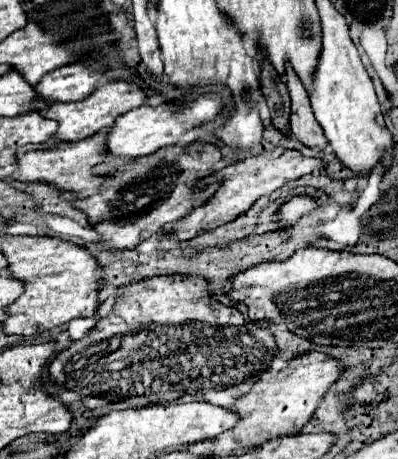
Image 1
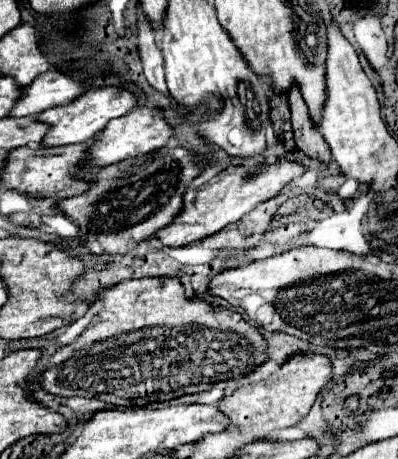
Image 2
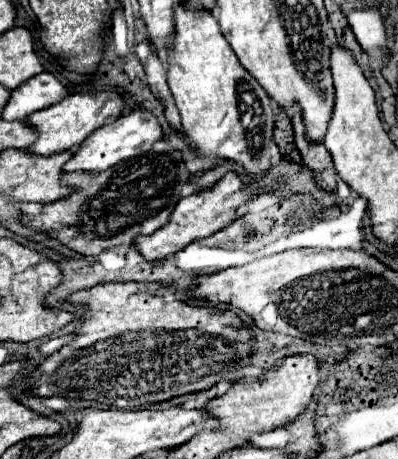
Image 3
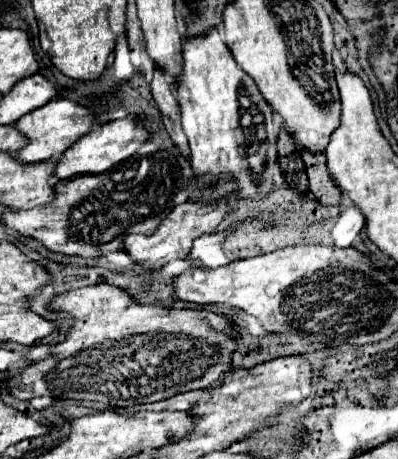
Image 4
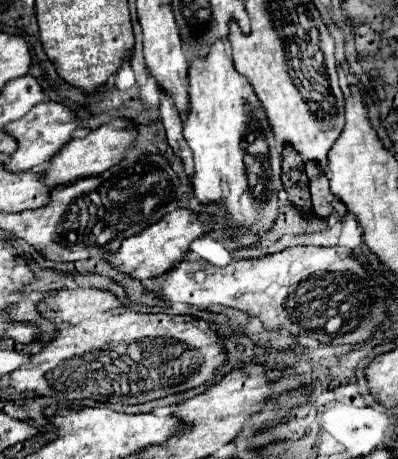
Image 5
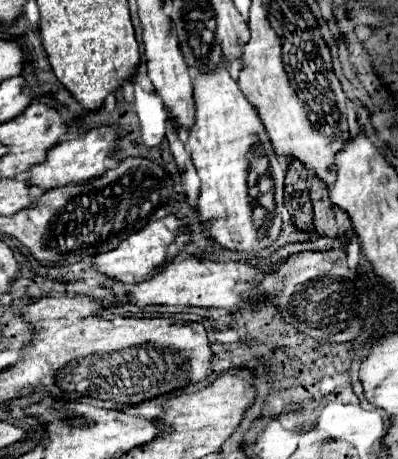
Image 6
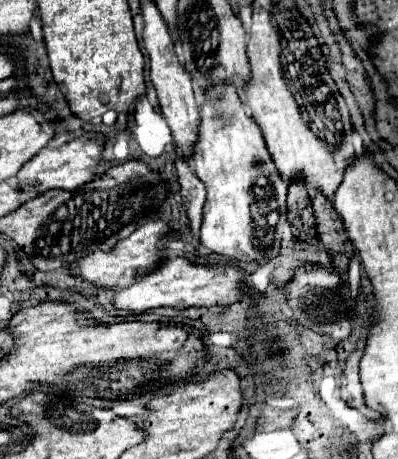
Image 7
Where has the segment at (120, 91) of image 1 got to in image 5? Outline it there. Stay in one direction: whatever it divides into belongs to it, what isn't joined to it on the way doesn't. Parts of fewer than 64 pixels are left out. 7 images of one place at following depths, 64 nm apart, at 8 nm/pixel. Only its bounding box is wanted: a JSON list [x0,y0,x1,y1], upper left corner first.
[2,102,78,172]

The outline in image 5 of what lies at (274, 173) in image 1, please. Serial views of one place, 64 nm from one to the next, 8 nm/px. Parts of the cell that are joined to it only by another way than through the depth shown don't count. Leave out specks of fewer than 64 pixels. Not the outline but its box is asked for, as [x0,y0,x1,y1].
[108,208,212,280]

